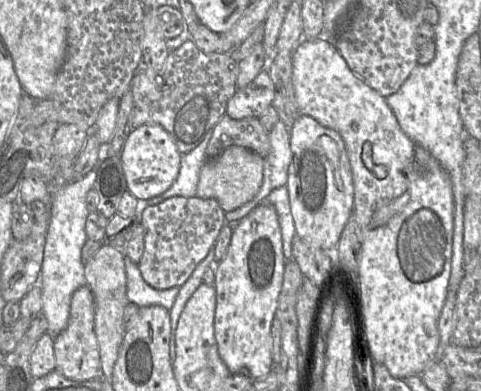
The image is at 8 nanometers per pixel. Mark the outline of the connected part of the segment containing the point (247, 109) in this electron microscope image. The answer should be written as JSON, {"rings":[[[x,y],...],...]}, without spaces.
{"rings":[[[264,68],[246,87],[237,89],[227,103],[226,114],[233,119],[259,119],[272,105],[273,89],[268,70]]]}

